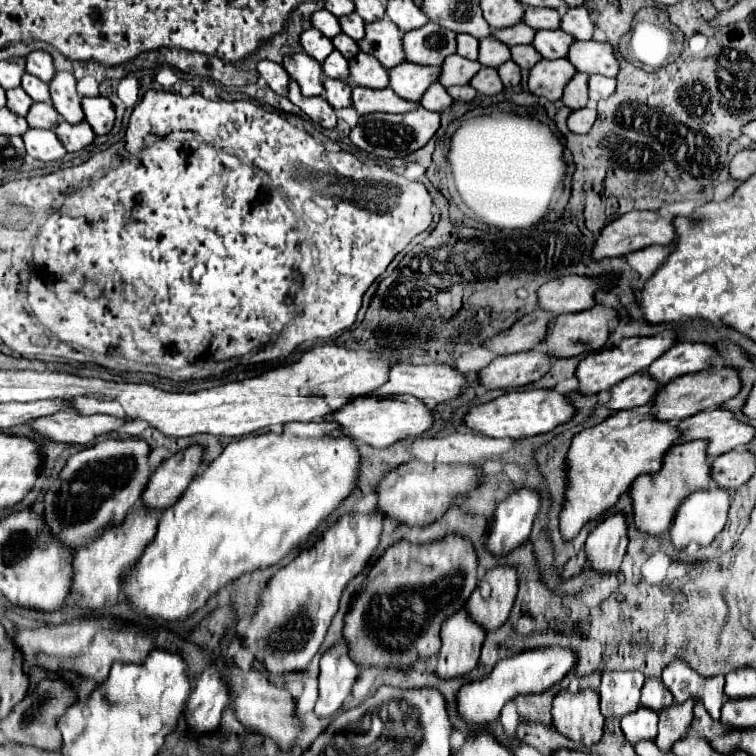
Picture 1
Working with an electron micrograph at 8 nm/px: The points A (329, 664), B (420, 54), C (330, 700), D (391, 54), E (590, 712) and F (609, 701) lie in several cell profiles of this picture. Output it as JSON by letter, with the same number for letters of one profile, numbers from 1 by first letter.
{"A":1,"B":2,"C":1,"D":3,"E":4,"F":5}

